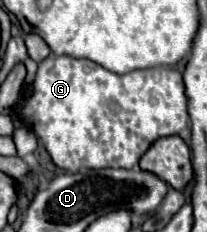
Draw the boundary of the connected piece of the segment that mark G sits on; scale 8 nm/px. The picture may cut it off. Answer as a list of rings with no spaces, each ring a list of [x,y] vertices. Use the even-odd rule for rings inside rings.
[[[62,55],[56,59],[48,57],[38,63],[38,73],[34,79],[34,95],[30,99],[20,101],[16,113],[20,121],[28,123],[34,129],[34,133],[44,143],[48,155],[52,157],[52,161],[68,173],[78,173],[80,169],[106,169],[106,167],[132,169],[158,137],[178,135],[190,123],[188,99],[184,93],[180,71],[158,65],[118,75],[90,59],[76,59],[70,55]],[[114,103],[118,105],[116,111],[112,109]]]

